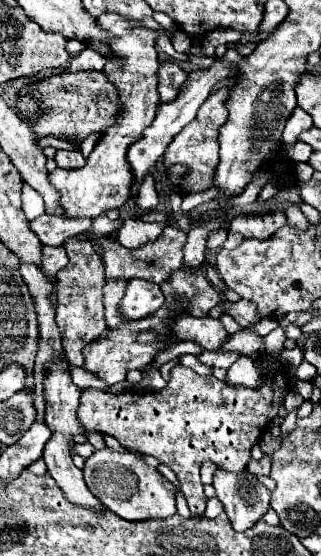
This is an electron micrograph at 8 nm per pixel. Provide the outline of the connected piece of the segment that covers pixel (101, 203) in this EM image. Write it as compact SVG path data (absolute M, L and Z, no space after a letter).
M134 29L126 37L114 37L112 51L116 59L108 59L104 65L104 75L112 81L112 85L118 91L118 99L122 105L122 111L116 119L116 125L108 127L100 141L96 143L94 151L90 153L86 165L82 169L74 171L64 171L56 169L50 173L50 183L60 191L62 207L68 217L98 217L110 209L120 209L132 199L132 169L128 167L126 153L128 147L140 139L144 127L152 123L156 117L156 103L160 101L158 97L158 87L156 87L156 71L160 67L158 63L158 53L156 53L156 41L158 41L158 31L154 29Z

